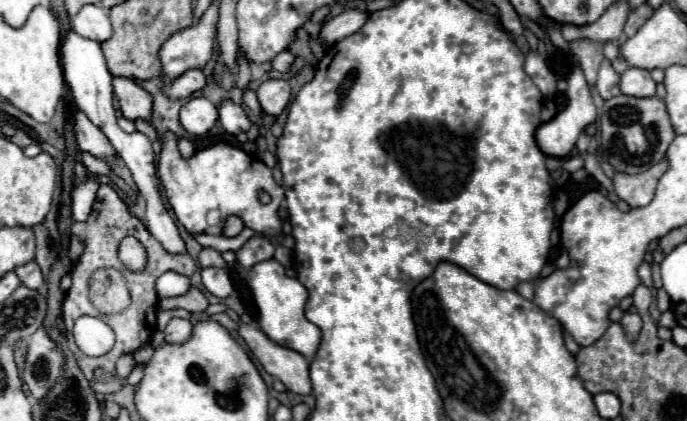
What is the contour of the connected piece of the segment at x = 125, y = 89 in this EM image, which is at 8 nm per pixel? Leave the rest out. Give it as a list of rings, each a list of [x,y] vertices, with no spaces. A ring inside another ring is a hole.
[[[114,78],[114,96],[120,102],[122,116],[128,120],[146,120],[152,118],[152,96],[140,88],[132,78]]]

